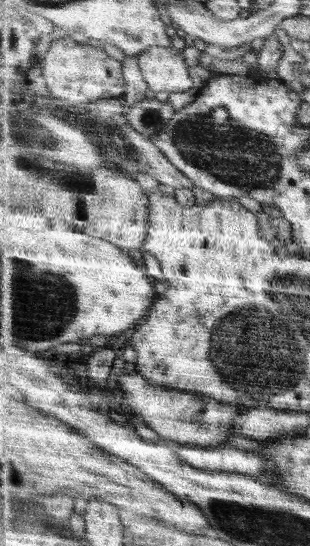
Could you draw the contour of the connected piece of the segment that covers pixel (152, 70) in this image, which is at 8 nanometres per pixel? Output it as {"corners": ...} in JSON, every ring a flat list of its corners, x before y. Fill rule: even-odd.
{"corners":[[166,46,150,48,137,56,145,80,152,90,171,93,190,91,196,86,191,67,182,54]]}

